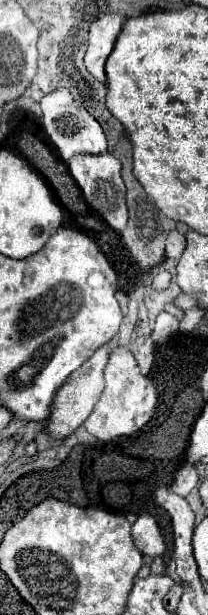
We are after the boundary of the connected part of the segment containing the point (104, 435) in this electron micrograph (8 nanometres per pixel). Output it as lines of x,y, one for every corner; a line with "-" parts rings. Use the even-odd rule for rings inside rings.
116,347
110,353
108,365
104,369
104,381
106,381
104,393
102,393
100,401
96,403
92,415
86,419
84,427
98,441
110,443
112,439
138,433
142,427
148,425
148,421
152,419
156,405
158,405
158,393
156,393
154,383
140,373
132,353
126,347

